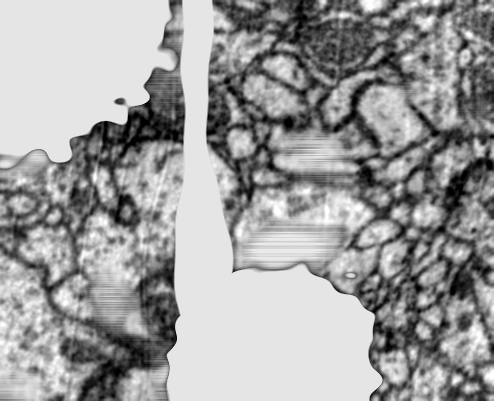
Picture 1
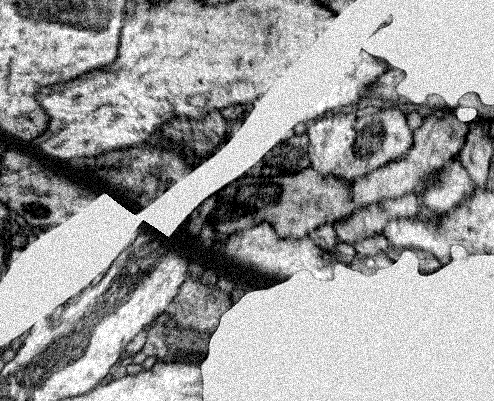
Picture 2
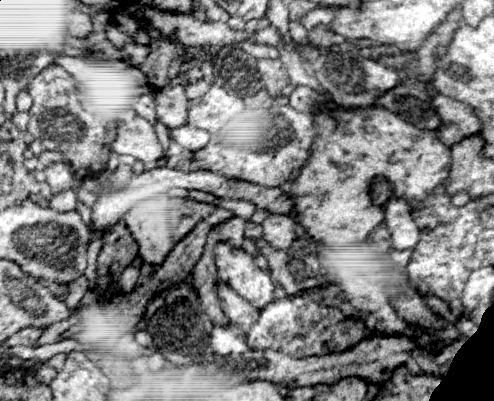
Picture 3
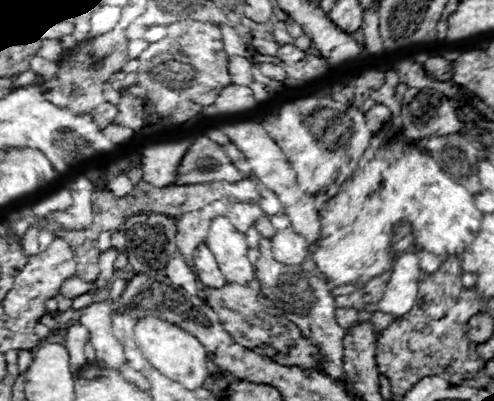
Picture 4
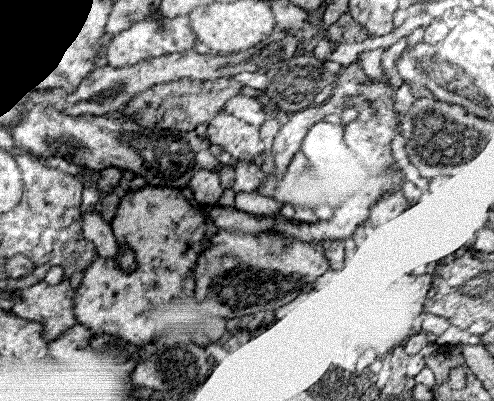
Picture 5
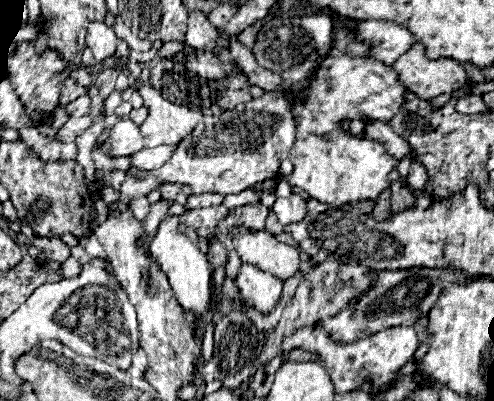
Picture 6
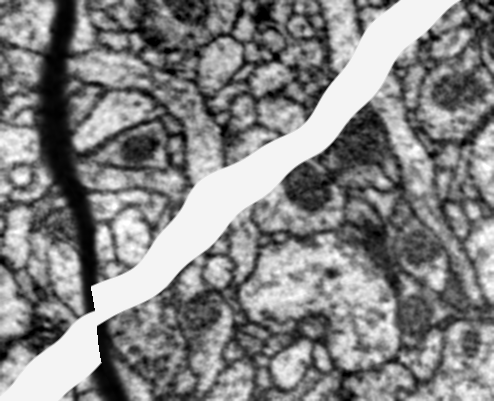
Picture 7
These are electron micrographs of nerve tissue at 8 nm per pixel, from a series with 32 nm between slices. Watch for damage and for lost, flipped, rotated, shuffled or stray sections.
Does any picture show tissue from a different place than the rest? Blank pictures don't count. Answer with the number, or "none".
2

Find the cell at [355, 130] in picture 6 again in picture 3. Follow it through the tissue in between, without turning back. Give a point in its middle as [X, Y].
[382, 192]

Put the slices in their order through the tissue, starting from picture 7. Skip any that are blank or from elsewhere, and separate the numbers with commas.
7, 4, 3, 5, 1, 6

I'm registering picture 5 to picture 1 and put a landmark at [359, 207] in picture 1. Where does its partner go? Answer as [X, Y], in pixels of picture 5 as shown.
[321, 257]

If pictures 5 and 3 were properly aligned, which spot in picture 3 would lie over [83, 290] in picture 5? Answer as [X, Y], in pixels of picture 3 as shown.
[434, 175]

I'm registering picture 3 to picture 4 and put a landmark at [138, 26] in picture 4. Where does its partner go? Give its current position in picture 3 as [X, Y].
[9, 107]

